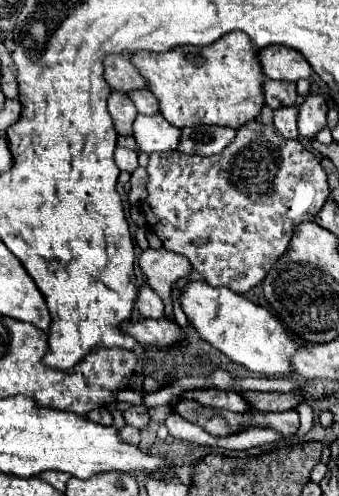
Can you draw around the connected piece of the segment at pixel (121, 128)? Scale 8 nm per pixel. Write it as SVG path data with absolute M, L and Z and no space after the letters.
M112 91L108 97L108 113L120 135L130 135L130 125L136 117L134 103L122 91Z

